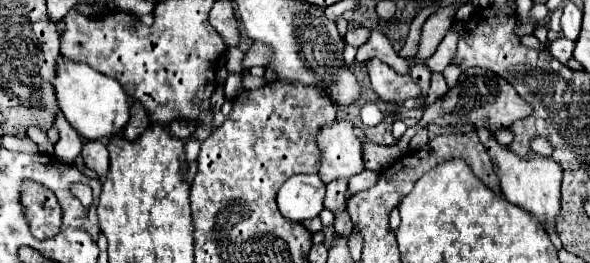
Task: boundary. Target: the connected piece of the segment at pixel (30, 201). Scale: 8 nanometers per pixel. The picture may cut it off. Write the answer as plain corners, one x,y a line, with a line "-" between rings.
25,182
21,202
25,206
25,214
35,238
45,240
59,232
61,226
61,208
57,198
35,182

